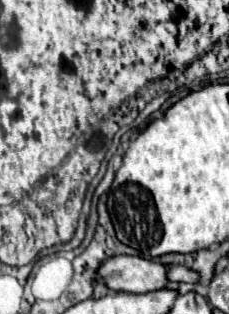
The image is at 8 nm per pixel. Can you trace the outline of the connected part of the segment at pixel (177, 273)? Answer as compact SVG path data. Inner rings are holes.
M169 266L167 268L167 280L169 282L195 282L197 272L193 272L185 266Z

